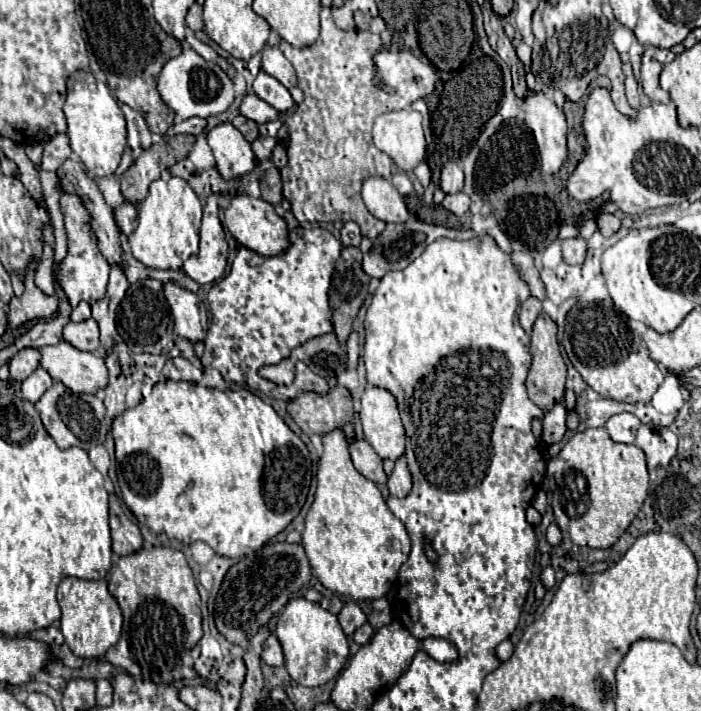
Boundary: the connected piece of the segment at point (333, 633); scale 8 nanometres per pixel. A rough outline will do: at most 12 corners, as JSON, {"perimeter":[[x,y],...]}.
{"perimeter":[[292,598],[276,638],[302,686],[322,686],[348,660],[338,618]]}

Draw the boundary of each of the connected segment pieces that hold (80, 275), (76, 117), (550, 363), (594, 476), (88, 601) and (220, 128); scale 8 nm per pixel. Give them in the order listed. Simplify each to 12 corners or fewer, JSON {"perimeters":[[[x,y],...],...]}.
{"perimeters":[[[60,190],[68,254],[52,272],[72,308],[106,296],[92,216]],[[68,78],[70,148],[88,174],[110,176],[126,122],[108,84]],[[540,314],[532,330],[530,400],[544,412],[564,398],[566,364],[556,322]],[[606,428],[550,458],[554,518],[610,548],[648,496],[644,452]],[[106,580],[58,584],[62,634],[80,658],[117,644],[122,611]],[[230,122],[206,138],[224,178],[244,176],[256,166],[250,142]]]}

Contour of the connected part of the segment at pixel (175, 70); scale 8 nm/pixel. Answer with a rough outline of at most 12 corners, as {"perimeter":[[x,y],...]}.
{"perimeter":[[192,48],[166,62],[162,100],[182,120],[216,116],[234,82]]}

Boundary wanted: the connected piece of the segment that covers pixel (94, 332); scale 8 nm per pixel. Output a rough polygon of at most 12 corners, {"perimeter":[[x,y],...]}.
{"perimeter":[[68,322],[64,340],[78,350],[94,352],[98,342],[98,324]]}

